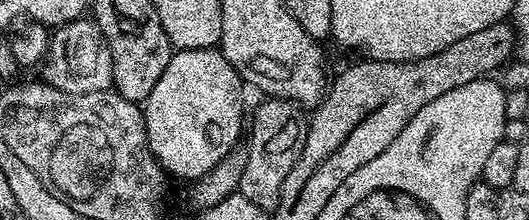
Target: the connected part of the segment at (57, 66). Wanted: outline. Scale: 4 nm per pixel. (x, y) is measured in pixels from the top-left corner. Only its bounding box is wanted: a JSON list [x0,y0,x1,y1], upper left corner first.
[43,19,113,95]

